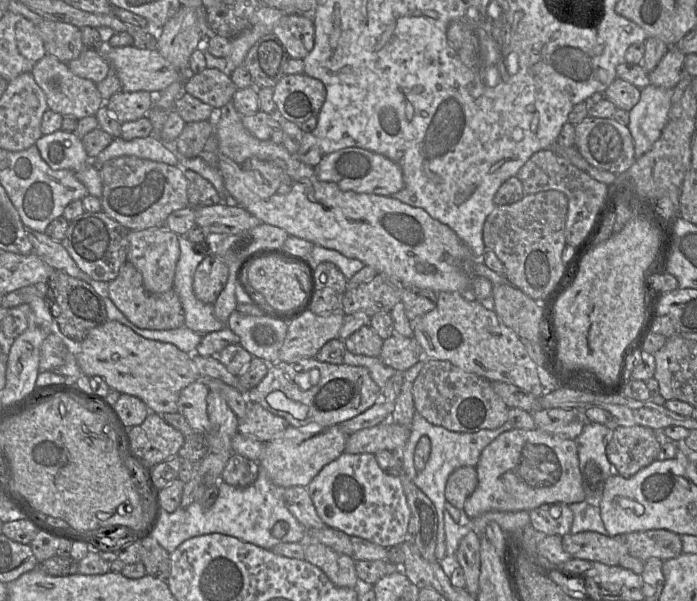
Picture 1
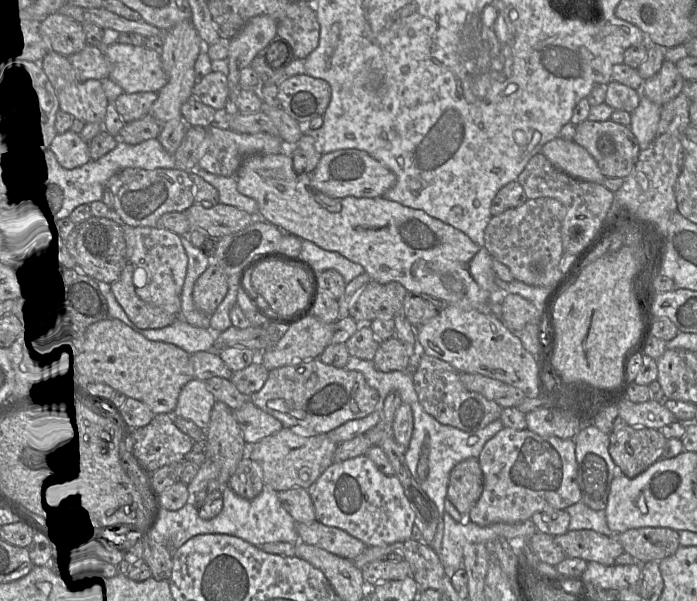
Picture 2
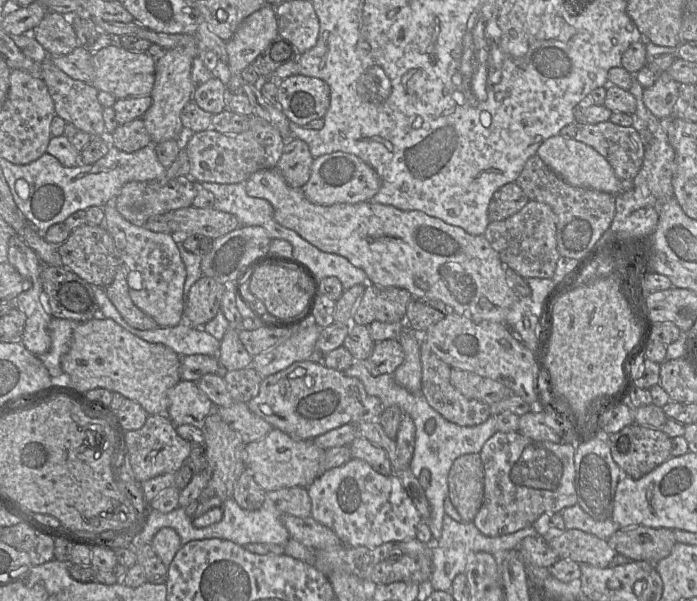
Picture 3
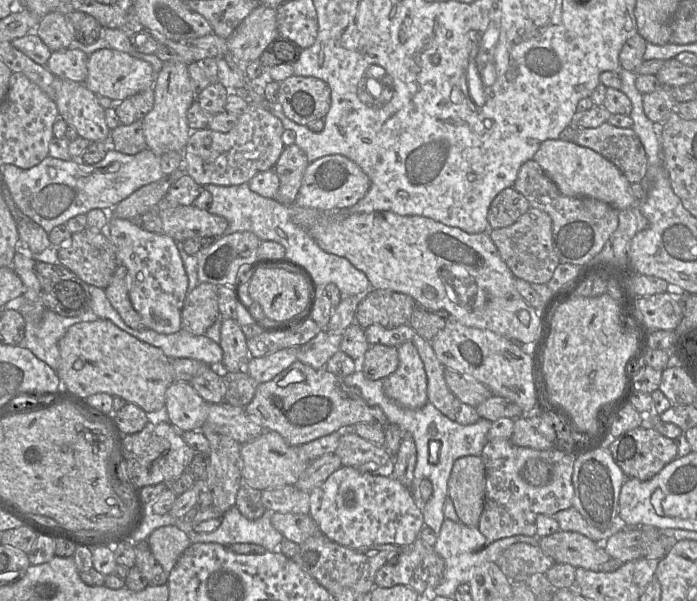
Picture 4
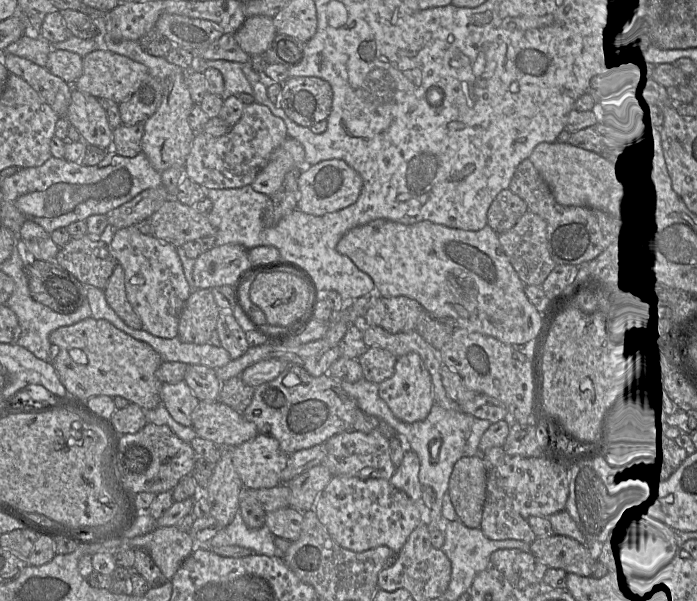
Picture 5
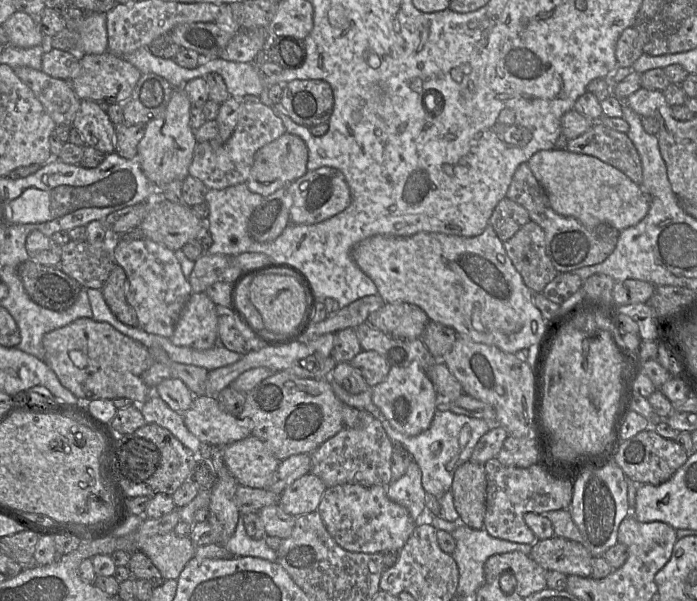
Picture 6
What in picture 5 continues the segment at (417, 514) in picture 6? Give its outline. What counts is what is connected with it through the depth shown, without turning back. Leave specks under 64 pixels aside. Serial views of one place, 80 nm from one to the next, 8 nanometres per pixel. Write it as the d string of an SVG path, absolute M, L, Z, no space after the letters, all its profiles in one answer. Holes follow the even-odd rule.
M410 449L404 452L402 463L396 468L389 480L395 488L405 492L413 502L419 501L422 494L422 485L418 478L419 469L419 458Z

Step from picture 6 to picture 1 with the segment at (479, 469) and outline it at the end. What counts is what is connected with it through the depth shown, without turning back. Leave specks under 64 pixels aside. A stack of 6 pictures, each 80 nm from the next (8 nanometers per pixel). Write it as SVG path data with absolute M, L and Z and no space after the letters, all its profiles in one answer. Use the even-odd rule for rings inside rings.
M462 466L448 477L445 486L445 499L452 506L463 510L465 501L478 485L477 470L474 466Z

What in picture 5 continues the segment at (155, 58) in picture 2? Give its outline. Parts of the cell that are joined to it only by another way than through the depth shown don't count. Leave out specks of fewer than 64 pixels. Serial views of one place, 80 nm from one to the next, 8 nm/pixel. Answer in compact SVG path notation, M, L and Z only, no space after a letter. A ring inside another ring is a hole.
M95 50L83 57L83 73L73 88L96 98L104 98L120 104L130 98L149 77L145 65L109 50Z

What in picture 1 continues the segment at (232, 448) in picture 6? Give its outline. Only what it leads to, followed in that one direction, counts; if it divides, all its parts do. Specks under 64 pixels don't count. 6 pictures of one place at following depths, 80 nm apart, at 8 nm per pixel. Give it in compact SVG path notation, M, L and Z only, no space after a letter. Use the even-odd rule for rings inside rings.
M308 424L298 428L289 426L282 434L263 443L259 458L260 469L273 484L281 488L294 486L307 488L324 466L336 460L344 452L347 438L339 425L322 427Z

